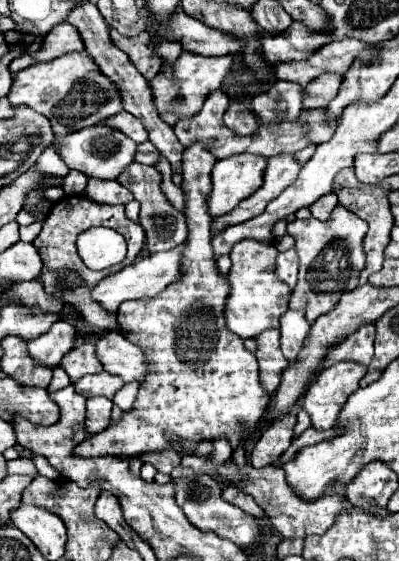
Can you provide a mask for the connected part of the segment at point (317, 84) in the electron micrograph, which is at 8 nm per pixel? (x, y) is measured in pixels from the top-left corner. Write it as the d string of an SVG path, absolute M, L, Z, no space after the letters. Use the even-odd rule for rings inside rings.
M323 74L311 80L311 84L303 88L303 110L327 106L327 102L331 102L337 96L341 82L343 78L335 74Z

